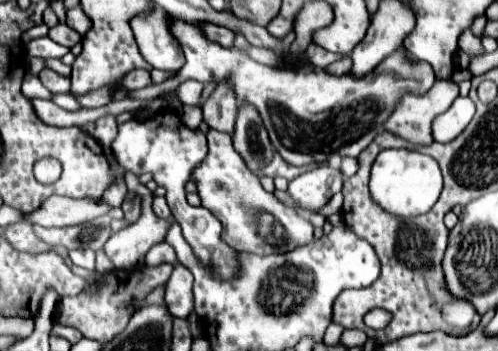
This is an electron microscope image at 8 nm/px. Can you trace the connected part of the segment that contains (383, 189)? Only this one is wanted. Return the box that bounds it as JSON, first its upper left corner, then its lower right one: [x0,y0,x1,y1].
[370,149,442,219]

